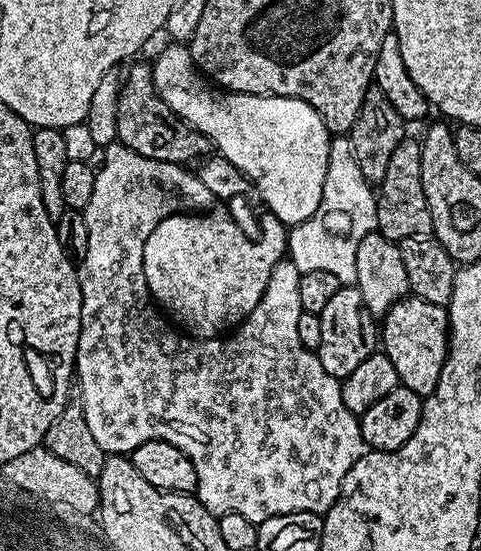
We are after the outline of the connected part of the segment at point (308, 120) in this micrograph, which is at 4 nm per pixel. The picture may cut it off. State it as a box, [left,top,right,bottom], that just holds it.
[151,41,332,225]

